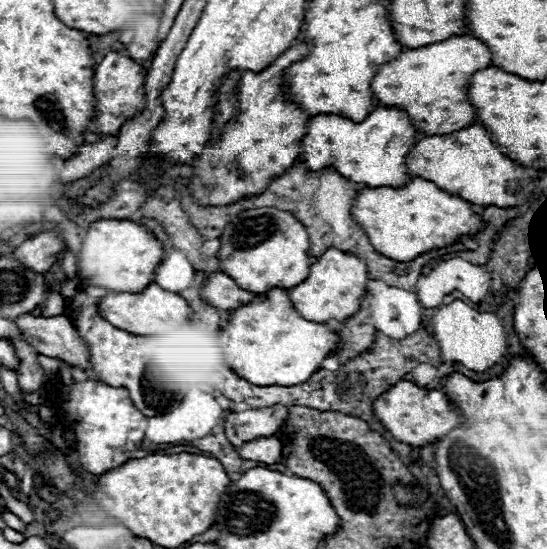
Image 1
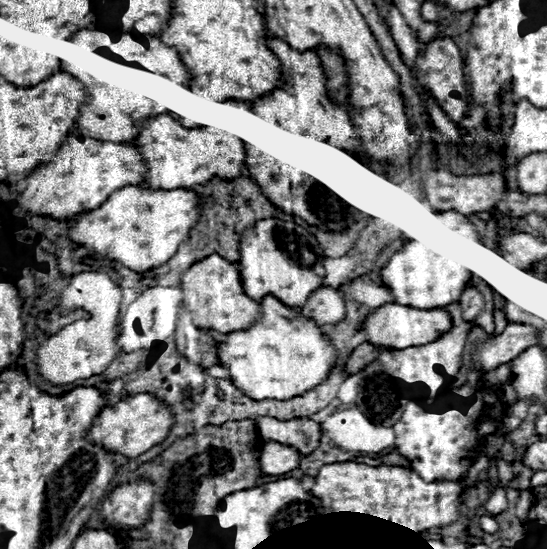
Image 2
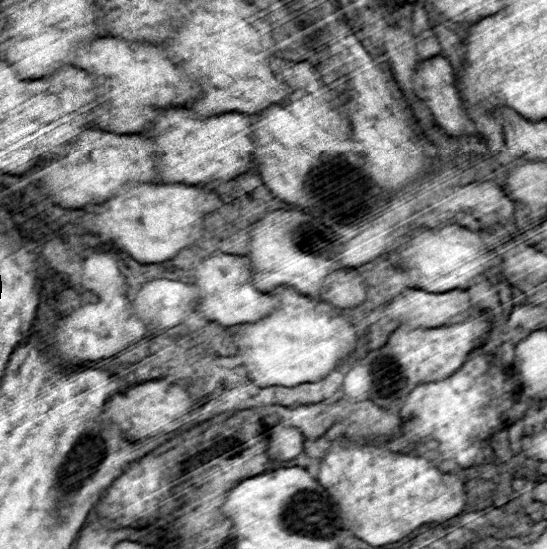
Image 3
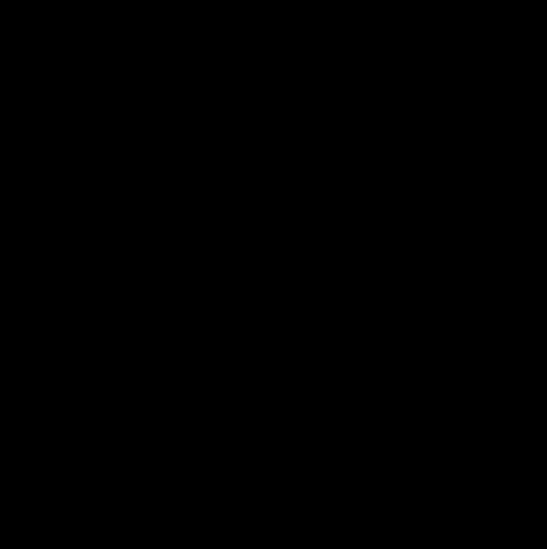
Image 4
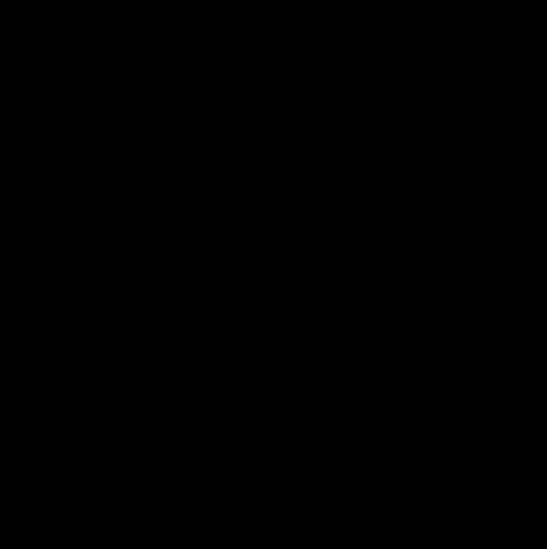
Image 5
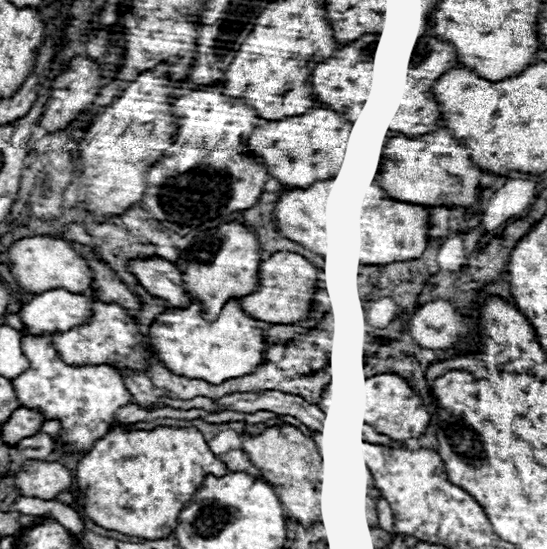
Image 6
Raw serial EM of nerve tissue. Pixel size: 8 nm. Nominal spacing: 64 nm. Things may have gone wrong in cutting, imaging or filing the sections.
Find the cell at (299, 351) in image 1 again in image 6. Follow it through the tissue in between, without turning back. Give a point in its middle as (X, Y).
(234, 346)

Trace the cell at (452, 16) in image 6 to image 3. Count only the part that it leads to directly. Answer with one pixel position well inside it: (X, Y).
(47, 11)

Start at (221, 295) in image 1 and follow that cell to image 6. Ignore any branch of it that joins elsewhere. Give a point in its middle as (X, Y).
(163, 280)

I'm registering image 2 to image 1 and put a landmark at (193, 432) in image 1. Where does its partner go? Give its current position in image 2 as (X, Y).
(347, 444)

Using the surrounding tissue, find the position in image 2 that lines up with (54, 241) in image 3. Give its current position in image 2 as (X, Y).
(47, 255)

